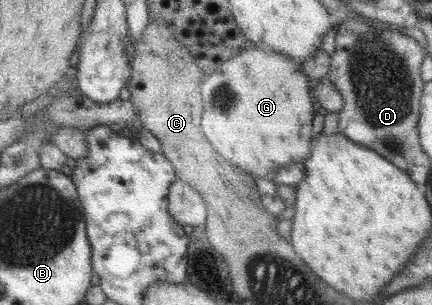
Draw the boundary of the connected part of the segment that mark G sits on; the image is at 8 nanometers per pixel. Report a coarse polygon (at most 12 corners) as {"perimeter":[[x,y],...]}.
{"perimeter":[[248,45],[199,87],[206,142],[253,178],[309,156],[301,60]]}

